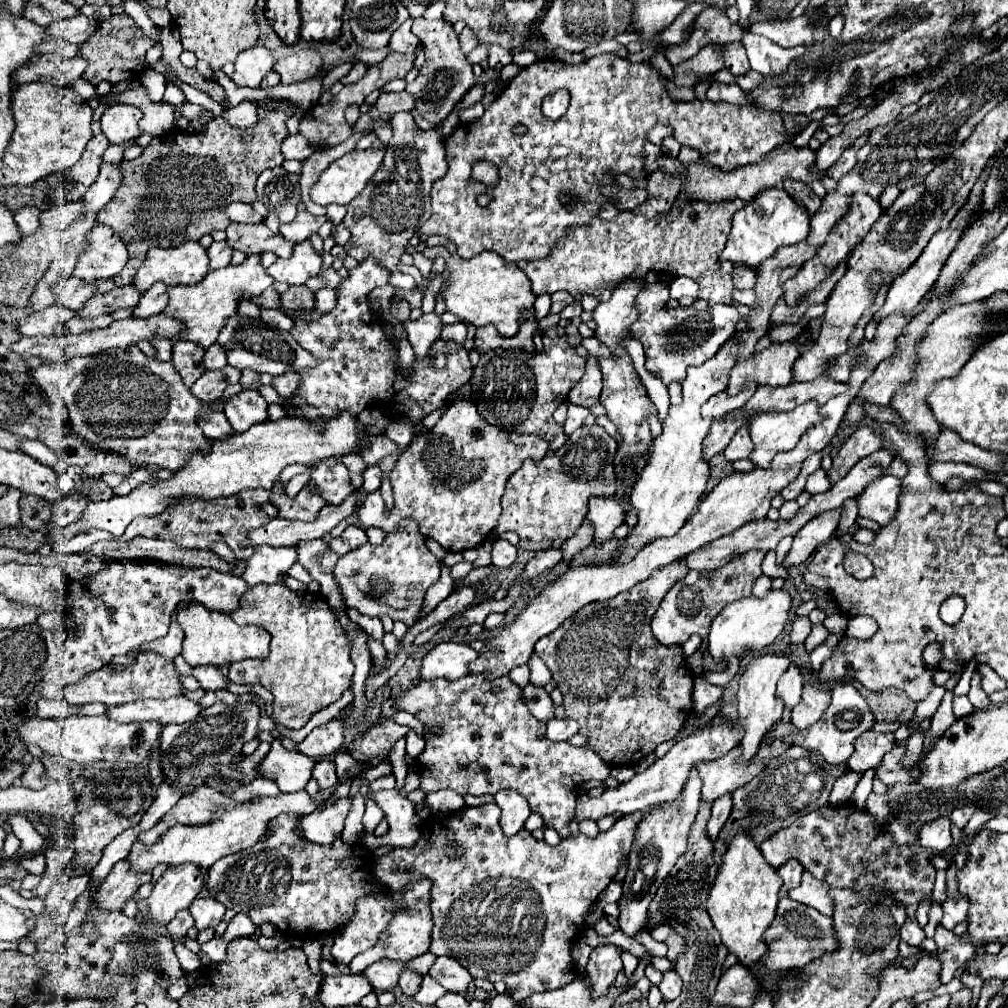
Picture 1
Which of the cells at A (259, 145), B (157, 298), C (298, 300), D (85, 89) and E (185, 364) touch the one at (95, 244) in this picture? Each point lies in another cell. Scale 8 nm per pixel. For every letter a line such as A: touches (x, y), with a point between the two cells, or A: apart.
A: touches (122, 241)
B: apart
C: apart
D: apart
E: apart

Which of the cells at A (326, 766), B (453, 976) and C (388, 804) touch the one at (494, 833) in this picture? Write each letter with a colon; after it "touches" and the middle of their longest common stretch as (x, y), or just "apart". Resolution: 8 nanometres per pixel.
A: apart
B: touches (460, 964)
C: touches (416, 840)

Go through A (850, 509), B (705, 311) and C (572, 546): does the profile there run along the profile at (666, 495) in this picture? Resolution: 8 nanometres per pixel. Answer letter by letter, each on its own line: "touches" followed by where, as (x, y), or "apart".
A: apart
B: touches (706, 360)
C: apart

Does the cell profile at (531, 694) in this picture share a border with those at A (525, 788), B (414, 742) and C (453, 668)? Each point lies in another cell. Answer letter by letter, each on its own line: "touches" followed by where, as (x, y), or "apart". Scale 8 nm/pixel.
A: touches (529, 709)
B: apart
C: apart

